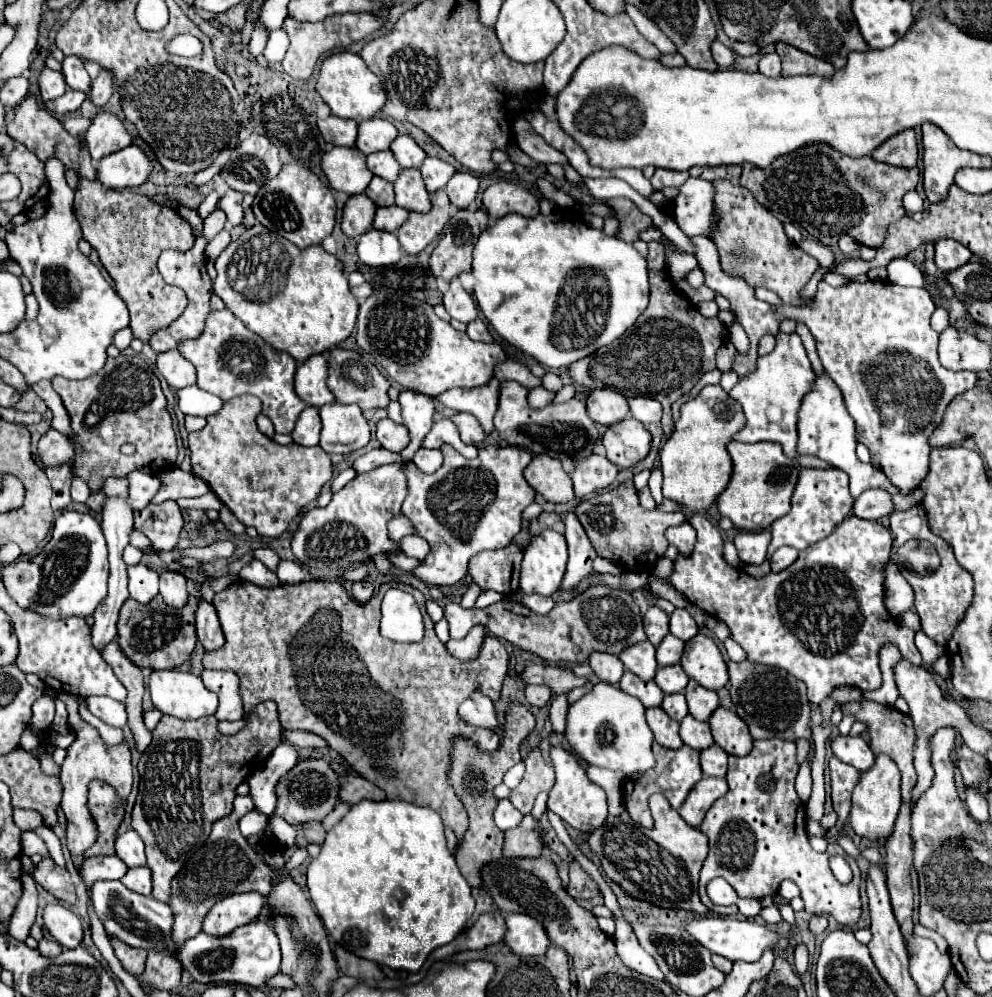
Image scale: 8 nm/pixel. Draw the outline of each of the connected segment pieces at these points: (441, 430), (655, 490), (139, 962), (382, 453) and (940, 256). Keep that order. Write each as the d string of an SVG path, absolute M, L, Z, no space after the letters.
M439 419L434 422L431 431L423 441L423 448L439 449L443 443L453 445L461 455L465 455L467 459L475 459L477 457L477 447L475 445L465 445L459 437L459 431L455 427L455 423L451 419Z
M653 469L651 471L649 489L651 489L651 495L653 495L657 507L659 507L659 503L663 503L663 495L661 495L661 469Z
M111 941L117 959L121 961L121 965L131 973L131 975L141 975L145 969L145 957L147 951L145 949L131 949L129 945L123 945L119 941Z
M379 447L379 449L373 449L373 451L365 453L363 457L359 457L353 463L353 469L359 471L359 473L367 473L367 471L379 467L379 465L385 465L385 463L391 463L391 461L399 461L399 459L401 459L399 453L391 453L391 451L383 449L383 447Z
M941 239L935 243L935 263L945 273L967 263L971 259L971 255L973 253L965 245L961 245L953 239Z

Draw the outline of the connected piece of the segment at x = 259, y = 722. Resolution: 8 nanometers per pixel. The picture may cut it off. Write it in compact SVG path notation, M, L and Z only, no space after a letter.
M275 701L261 703L247 725L231 737L223 737L217 731L215 717L181 721L163 715L153 729L151 745L139 761L141 783L131 813L131 825L147 847L147 867L153 873L153 897L157 901L169 903L171 879L181 871L189 855L207 841L213 823L233 811L237 785L259 769L279 743L281 725Z

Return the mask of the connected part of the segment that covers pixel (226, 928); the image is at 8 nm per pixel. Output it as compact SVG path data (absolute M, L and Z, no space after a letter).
M257 891L225 897L205 917L203 931L209 935L215 935L215 937L223 937L223 935L235 931L237 927L255 921L261 915L265 903L267 903L265 895L261 895Z

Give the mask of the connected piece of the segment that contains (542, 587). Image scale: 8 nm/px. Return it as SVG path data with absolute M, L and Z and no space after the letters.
M543 531L533 537L525 549L521 563L519 589L523 593L539 593L551 597L563 581L567 565L567 543L561 533Z

